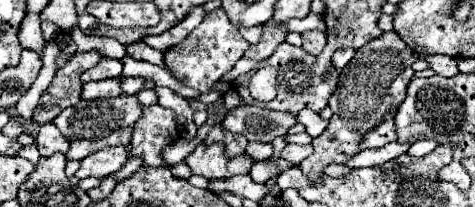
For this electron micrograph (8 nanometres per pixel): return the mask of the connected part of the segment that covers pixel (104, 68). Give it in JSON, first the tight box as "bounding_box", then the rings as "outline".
{"bounding_box":[82,58,122,82],"outline":[[[102,58],[94,68],[86,70],[82,74],[82,82],[92,82],[92,80],[106,80],[106,78],[116,78],[122,74],[122,62],[120,60],[110,60]]]}

